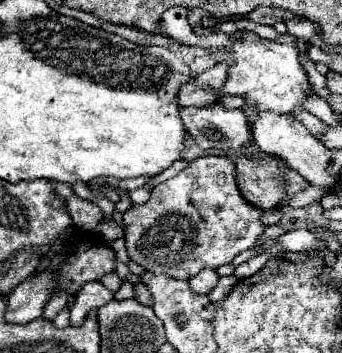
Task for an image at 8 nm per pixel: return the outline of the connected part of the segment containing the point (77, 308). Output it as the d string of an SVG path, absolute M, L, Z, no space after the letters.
M92 281L92 283L82 285L82 289L76 293L76 303L70 309L70 325L80 327L84 323L88 311L98 309L112 299L114 299L114 295L100 281Z

